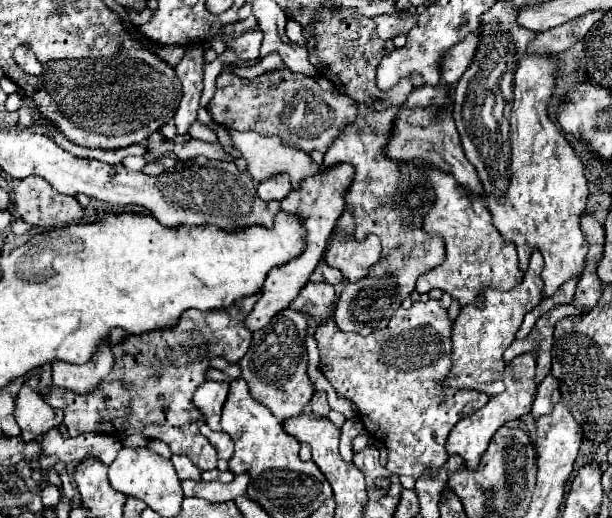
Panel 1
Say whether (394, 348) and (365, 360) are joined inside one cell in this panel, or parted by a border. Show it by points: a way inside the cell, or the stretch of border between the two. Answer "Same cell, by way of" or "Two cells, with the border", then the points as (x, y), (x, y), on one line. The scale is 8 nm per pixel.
Same cell, by way of (380, 354)

